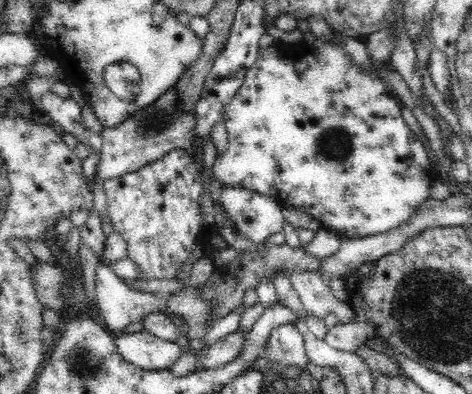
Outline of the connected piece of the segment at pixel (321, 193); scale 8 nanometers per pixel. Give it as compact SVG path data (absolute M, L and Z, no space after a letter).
M315 38L316 41L312 45L296 40L287 45L275 43L271 47L260 49L257 61L247 71L241 87L224 107L223 118L227 128L228 146L222 154L216 157L211 171L223 187L240 187L278 199L283 205L297 207L318 221L320 223L319 229L336 231L341 238L360 238L385 233L409 221L413 212L417 211L421 203L429 198L431 183L439 179L439 175L435 164L429 160L430 157L425 148L427 144L419 141L417 134L407 126L401 116L403 102L384 80L382 73L384 65L391 64L389 59L386 61L369 59L369 62L373 64L373 71L364 71L357 64L351 62L351 57L345 54L343 48Z

